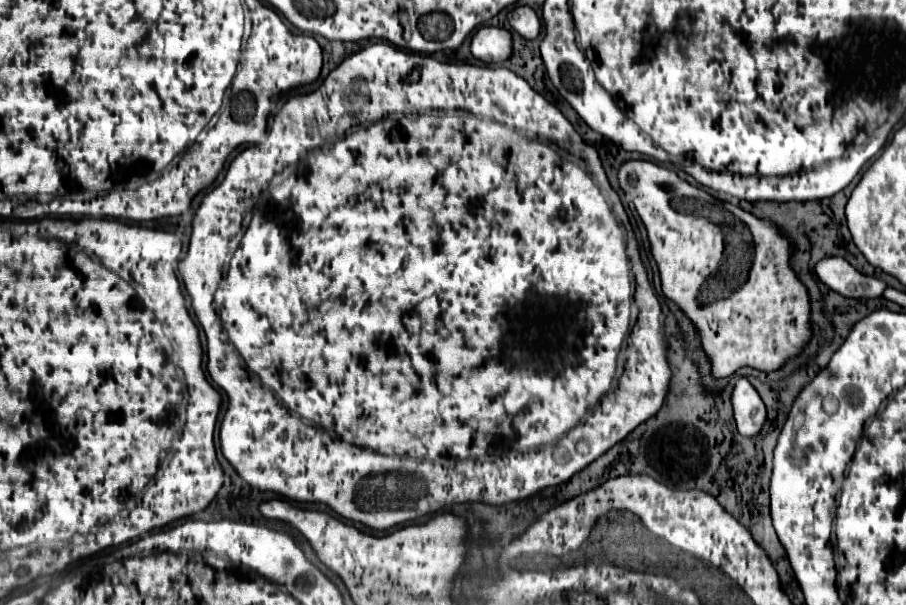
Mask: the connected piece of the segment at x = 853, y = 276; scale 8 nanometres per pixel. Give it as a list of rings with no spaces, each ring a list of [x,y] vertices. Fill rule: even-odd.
[[[840,257],[822,259],[816,265],[816,275],[832,291],[854,299],[860,299],[860,297],[876,299],[888,287],[882,279],[856,271],[846,259],[840,259]]]

